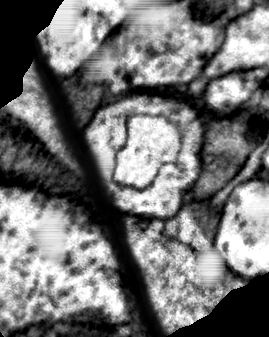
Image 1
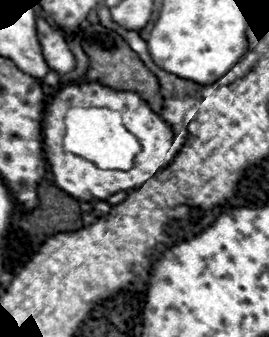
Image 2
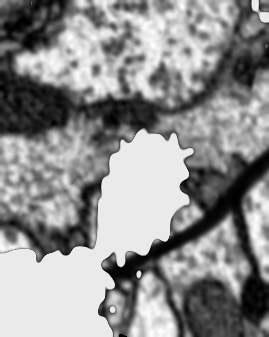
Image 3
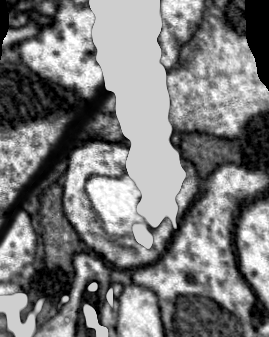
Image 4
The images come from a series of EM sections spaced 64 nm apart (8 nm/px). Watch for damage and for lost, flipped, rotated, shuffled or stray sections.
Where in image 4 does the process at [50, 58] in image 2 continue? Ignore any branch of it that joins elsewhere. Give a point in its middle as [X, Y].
[109, 315]

